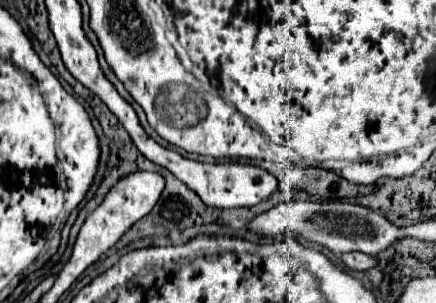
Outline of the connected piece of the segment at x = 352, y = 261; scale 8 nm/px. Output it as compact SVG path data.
M347 252L341 256L341 260L351 268L351 270L367 270L367 268L373 268L377 266L375 262L375 256L367 256L367 254L361 254L361 252Z

